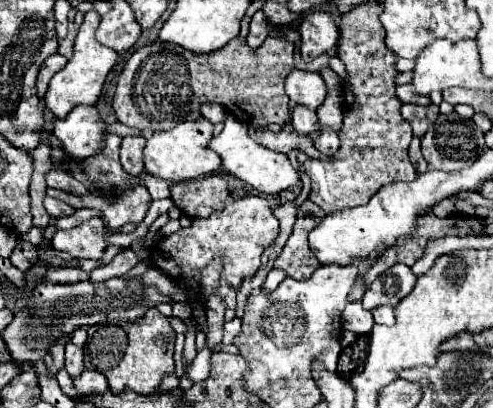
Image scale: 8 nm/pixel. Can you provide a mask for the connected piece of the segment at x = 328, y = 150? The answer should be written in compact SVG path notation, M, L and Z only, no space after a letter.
M320 128L320 136L314 140L314 148L326 156L336 154L340 142L338 142L338 132L332 128Z

